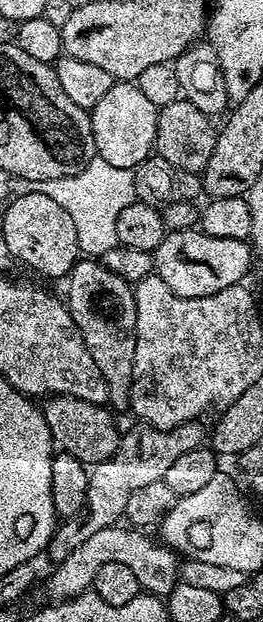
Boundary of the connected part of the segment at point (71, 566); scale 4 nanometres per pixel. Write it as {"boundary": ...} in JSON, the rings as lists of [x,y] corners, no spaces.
{"boundary":[[[131,526],[120,527],[97,530],[91,538],[86,538],[86,542],[82,542],[82,546],[76,547],[53,567],[56,569],[48,576],[49,601],[73,600],[83,592],[89,591],[94,582],[94,574],[98,574],[99,568],[106,566],[106,562],[122,562],[122,566],[128,567],[138,577],[141,589],[145,593],[161,598],[167,598],[171,594],[172,587],[178,582],[176,552],[159,539],[151,540],[147,531]]]}

